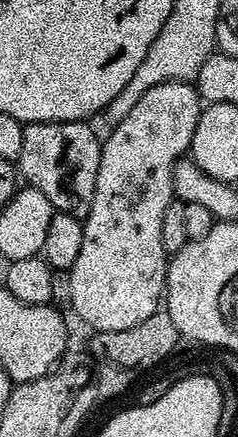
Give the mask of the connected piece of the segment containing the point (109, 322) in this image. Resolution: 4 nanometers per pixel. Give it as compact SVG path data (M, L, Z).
M193 82L155 84L155 88L147 88L147 92L143 92L143 96L139 96L139 100L135 100L135 108L131 108L131 112L127 112L125 119L116 123L110 129L113 131L110 132L109 139L106 137L102 141L101 155L99 156L99 176L95 176L95 200L91 200L91 212L83 220L83 244L79 248L79 257L75 259L75 264L68 271L71 278L71 310L90 326L90 331L119 332L123 328L135 328L135 324L143 324L143 320L147 320L147 316L158 313L163 302L165 272L167 269L167 255L163 248L163 236L161 235L163 232L163 212L167 212L167 208L175 200L173 169L175 169L178 162L182 161L183 155L189 149L189 138L186 131L184 134L173 122L186 122L186 124L197 122L202 109L201 94L197 91L197 87Z

